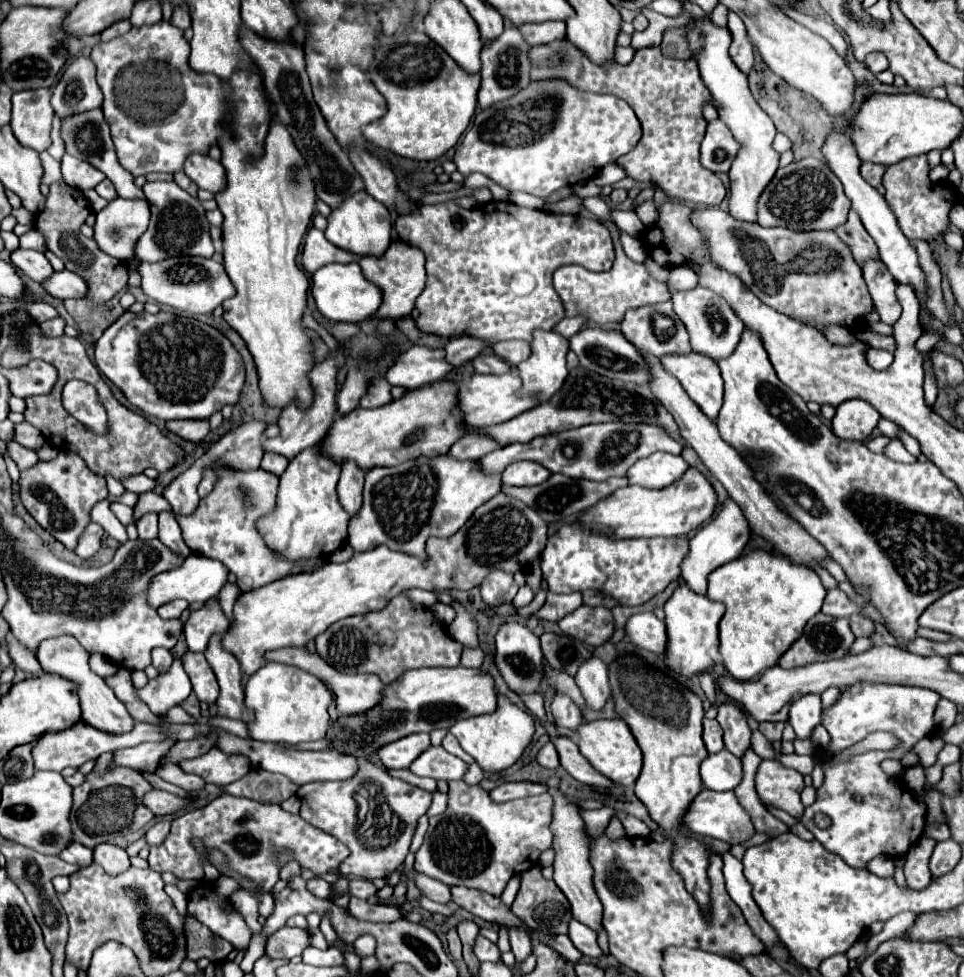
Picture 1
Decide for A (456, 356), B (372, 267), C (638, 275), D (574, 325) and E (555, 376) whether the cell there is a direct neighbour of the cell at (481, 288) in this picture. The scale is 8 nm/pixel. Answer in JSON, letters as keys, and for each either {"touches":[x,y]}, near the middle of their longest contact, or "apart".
{"A":{"touches":[471,336]},"B":{"touches":[424,266]},"C":{"touches":[583,266]},"D":{"touches":[558,322]},"E":{"touches":[539,328]}}

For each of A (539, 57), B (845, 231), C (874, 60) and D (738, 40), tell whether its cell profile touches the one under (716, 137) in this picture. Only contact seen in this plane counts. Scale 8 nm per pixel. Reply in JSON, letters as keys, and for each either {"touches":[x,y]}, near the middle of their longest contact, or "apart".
{"A":{"touches":[699,153]},"B":"apart","C":"apart","D":"apart"}

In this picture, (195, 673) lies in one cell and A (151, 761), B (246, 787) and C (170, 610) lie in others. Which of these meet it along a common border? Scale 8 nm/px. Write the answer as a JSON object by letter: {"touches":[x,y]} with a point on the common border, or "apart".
{"A":"apart","B":"apart","C":"apart"}

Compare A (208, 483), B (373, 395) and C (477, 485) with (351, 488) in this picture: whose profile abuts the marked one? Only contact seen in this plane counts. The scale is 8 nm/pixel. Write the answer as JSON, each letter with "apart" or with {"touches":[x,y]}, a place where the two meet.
{"A":"apart","B":"apart","C":{"touches":[362,494]}}

